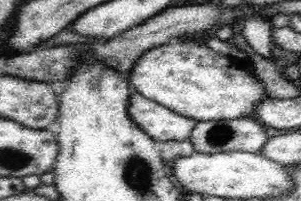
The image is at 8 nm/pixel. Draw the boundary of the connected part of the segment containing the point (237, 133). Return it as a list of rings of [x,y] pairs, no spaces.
[[[254,117],[223,121],[196,121],[188,139],[193,151],[219,153],[246,151],[257,154],[269,138],[265,126]]]

